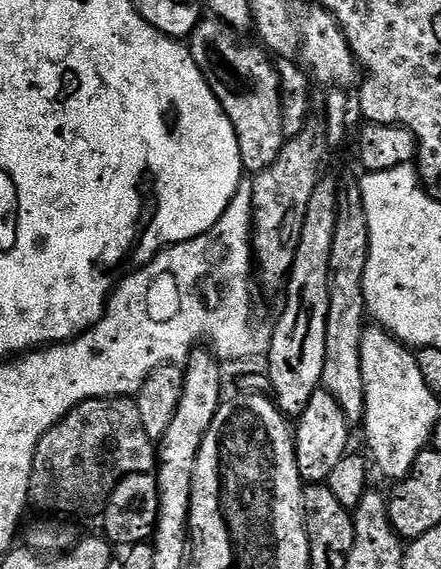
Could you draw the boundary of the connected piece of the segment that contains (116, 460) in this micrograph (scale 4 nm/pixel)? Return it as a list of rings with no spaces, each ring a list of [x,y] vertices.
[[[130,396],[94,397],[91,401],[82,401],[73,407],[37,443],[37,451],[33,455],[33,471],[29,475],[27,500],[34,508],[36,505],[43,515],[62,515],[67,519],[98,518],[123,477],[134,473],[150,474],[156,465],[157,445],[149,435],[145,435],[138,404]]]

